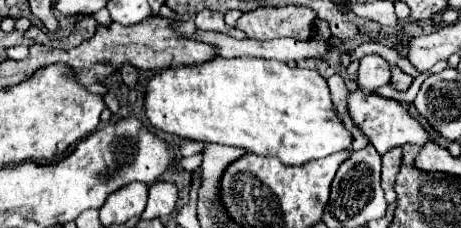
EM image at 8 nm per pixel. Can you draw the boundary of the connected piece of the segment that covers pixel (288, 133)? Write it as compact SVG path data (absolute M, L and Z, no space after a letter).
M215 58L195 66L167 68L151 78L145 94L145 108L149 124L157 130L189 140L239 146L259 156L277 156L287 166L301 166L339 150L351 150L353 144L351 132L337 118L327 80L315 70L287 66L279 60Z

